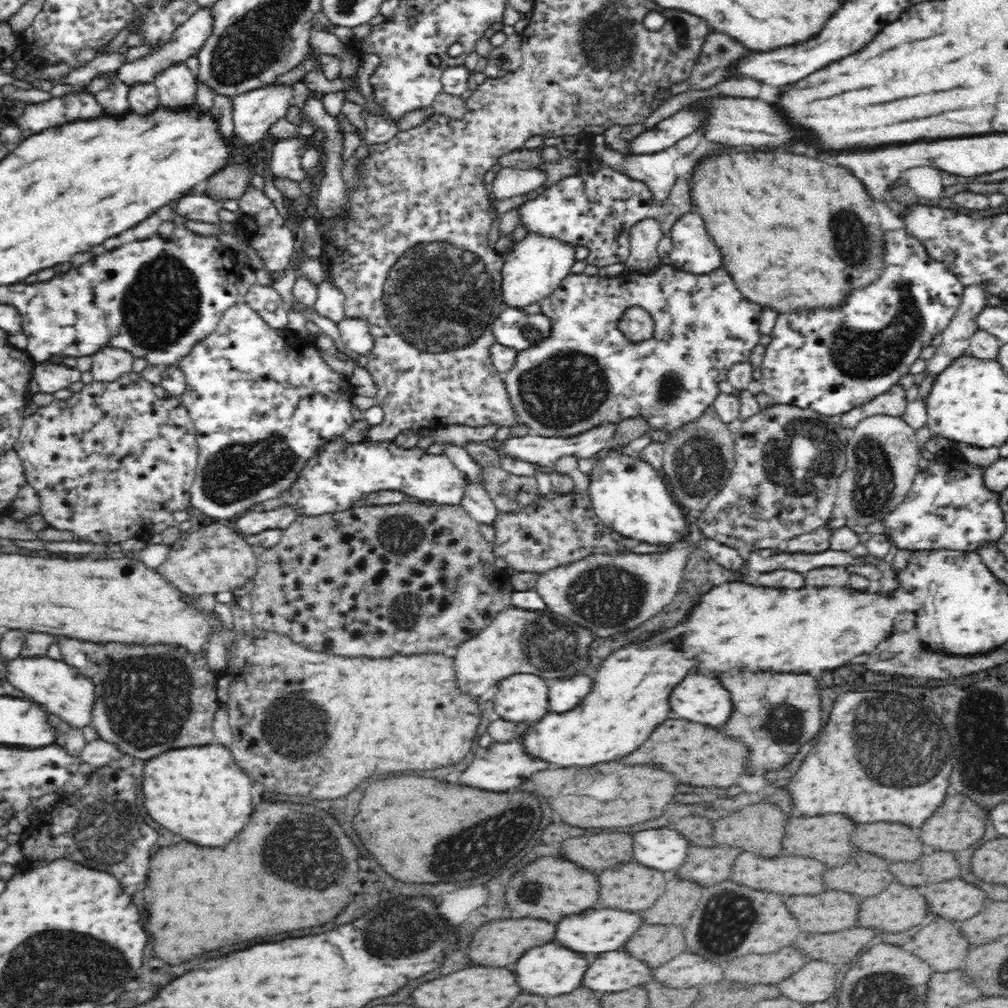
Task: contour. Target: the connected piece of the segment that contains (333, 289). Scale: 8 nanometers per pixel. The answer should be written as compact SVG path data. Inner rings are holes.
M322 253L319 259L320 265L322 265L322 273L324 273L324 280L317 285L317 304L312 307L321 316L329 318L338 324L345 317L345 312L343 311L345 296L340 287L336 285L330 257Z

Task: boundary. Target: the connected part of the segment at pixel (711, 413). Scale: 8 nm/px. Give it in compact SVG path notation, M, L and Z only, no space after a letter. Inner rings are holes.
M708 409L698 420L670 433L663 442L663 468L664 479L672 492L676 494L680 506L688 511L690 509L703 511L708 502L717 495L722 484L734 466L733 450L734 439L714 409Z

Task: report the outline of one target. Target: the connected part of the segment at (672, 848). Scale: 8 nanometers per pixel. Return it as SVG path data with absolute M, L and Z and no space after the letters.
M668 827L640 830L632 834L634 860L658 870L672 870L684 862L687 842L684 837Z

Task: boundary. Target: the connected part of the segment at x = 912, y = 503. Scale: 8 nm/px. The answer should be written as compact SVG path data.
M942 454L928 461L925 470L913 480L906 498L882 520L884 534L894 541L896 548L920 550L946 548L950 550L974 551L982 541L997 541L1006 528L1003 513L998 508L998 494L983 488L984 468L968 464L962 456Z

